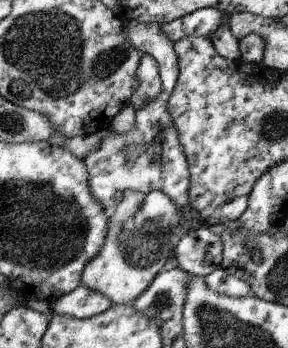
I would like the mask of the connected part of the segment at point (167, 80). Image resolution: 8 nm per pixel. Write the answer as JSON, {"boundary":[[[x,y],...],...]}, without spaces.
{"boundary":[[[138,20],[123,22],[127,36],[139,49],[141,56],[152,56],[158,64],[163,96],[168,98],[176,86],[179,76],[178,58],[175,43],[162,32],[162,24],[142,24]]]}

